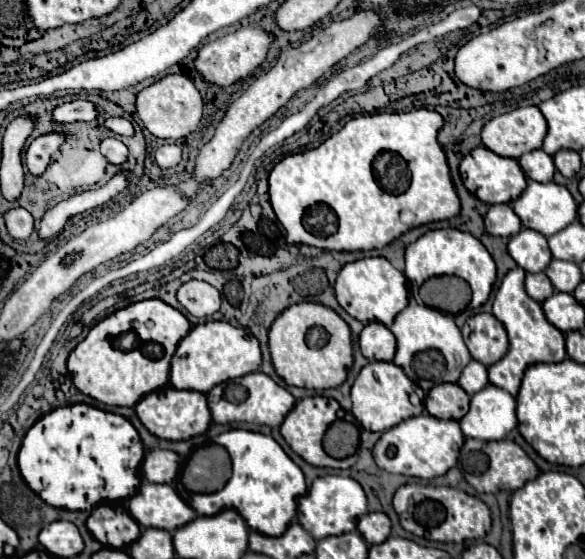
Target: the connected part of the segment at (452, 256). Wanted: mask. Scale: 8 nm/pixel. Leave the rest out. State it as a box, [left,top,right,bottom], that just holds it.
[404,229,496,309]

